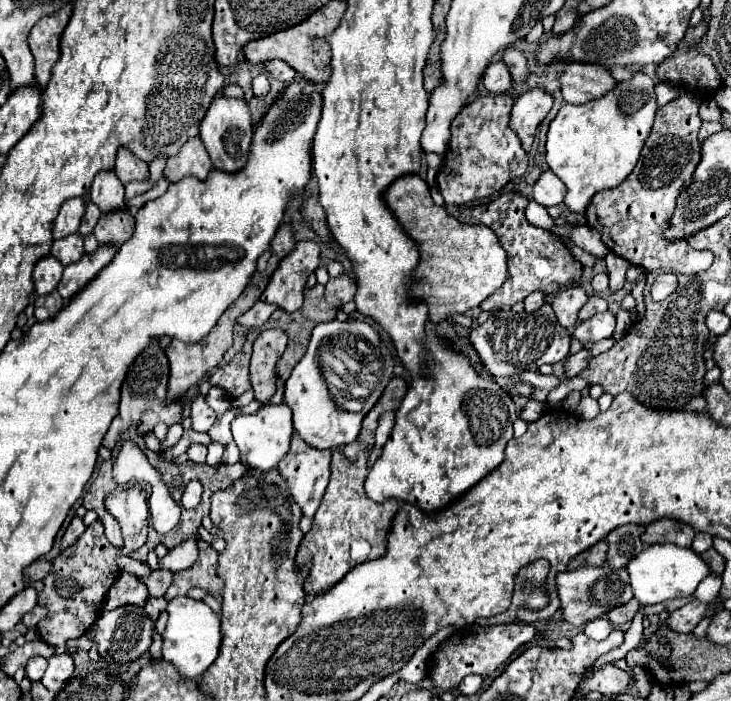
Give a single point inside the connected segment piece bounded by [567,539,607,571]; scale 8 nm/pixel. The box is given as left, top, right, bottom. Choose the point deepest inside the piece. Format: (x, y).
(595, 555)

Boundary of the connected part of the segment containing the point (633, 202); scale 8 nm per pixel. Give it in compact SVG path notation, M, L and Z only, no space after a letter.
M683 93L665 107L657 109L651 135L645 141L641 157L631 175L613 189L603 189L591 199L585 217L587 223L601 233L603 243L617 255L625 257L633 265L641 265L647 271L671 269L683 275L695 275L709 269L713 253L691 247L675 247L665 241L663 233L669 229L669 217L675 209L677 197L689 187L691 177L701 161L701 143L697 139L699 99L693 93Z

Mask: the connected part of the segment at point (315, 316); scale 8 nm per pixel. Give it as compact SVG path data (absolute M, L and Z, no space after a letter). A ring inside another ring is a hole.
M315 285L313 289L305 289L305 303L295 313L285 313L283 309L277 309L263 329L279 327L287 333L289 345L283 353L283 379L287 379L293 371L293 367L301 361L301 357L307 351L307 343L311 337L311 331L315 325L329 321L335 317L333 307L327 305L323 297L323 285Z

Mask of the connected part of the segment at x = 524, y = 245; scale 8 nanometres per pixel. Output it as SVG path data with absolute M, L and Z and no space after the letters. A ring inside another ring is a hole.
M509 191L509 193L501 193L497 199L485 203L485 205L467 207L459 215L461 223L469 223L469 225L483 223L483 225L491 227L497 233L501 247L507 251L509 277L497 293L493 293L491 297L487 297L481 303L483 311L491 311L493 307L511 307L513 303L523 301L533 291L541 291L545 295L557 293L557 291L573 285L581 277L583 267L579 261L575 261L575 257L567 249L567 245L563 245L561 237L555 235L553 231L537 229L535 225L531 225L527 221L527 217L525 217L527 205L529 205L527 197L523 197L515 191Z

